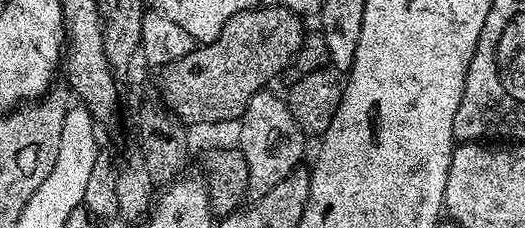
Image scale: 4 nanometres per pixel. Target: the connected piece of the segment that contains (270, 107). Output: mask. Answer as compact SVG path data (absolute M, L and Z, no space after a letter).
M271 89L258 91L249 101L242 119L238 120L239 143L238 150L243 152L245 165L249 169L248 192L258 197L269 193L273 185L285 181L289 173L304 162L303 130L293 121L293 113L289 113L287 100L282 94L274 95Z

